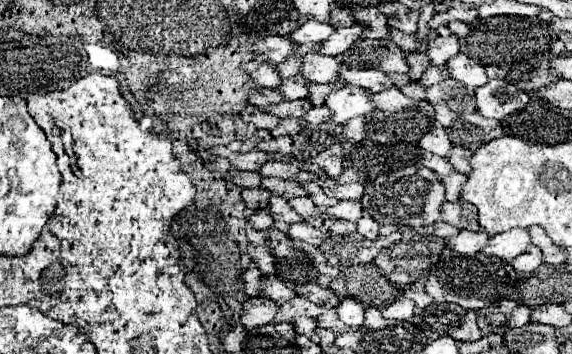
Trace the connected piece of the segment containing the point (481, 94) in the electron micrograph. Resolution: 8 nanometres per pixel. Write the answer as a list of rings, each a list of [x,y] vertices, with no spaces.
[[[490,79],[486,85],[476,87],[474,95],[476,95],[476,111],[482,117],[498,121],[524,109],[530,103],[528,91],[522,91],[516,85],[500,79]]]

